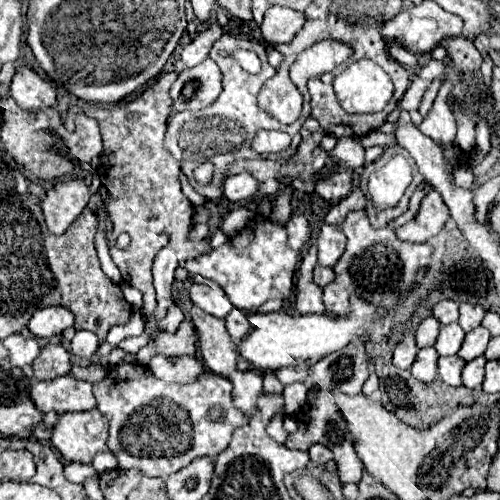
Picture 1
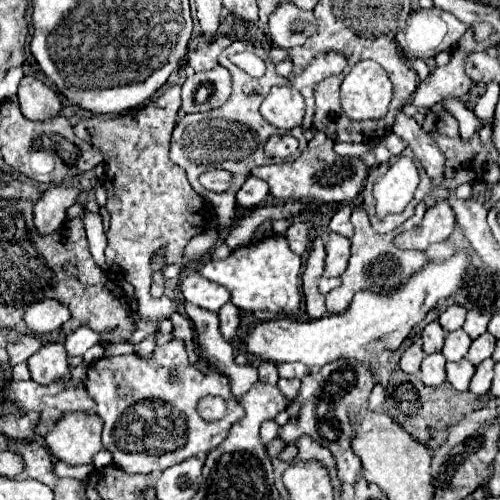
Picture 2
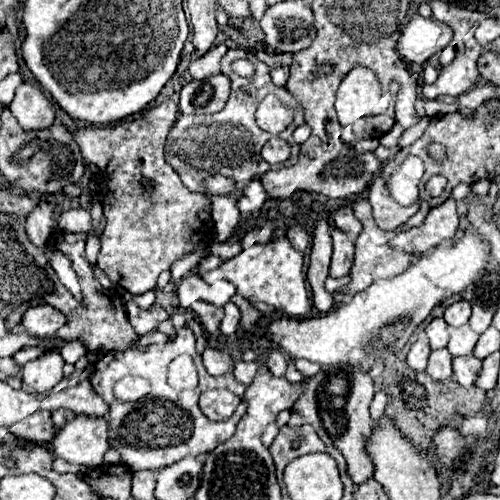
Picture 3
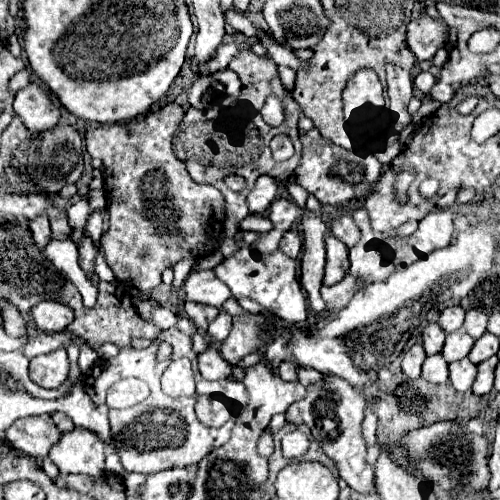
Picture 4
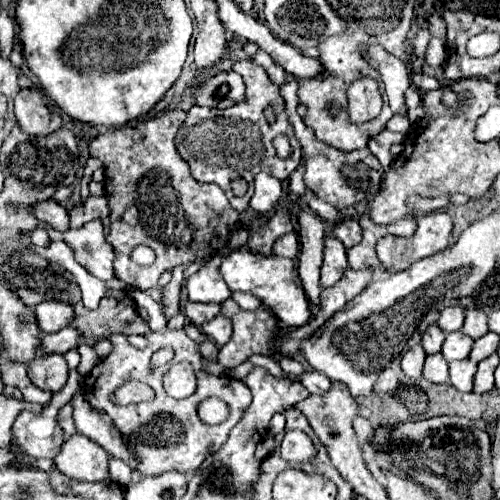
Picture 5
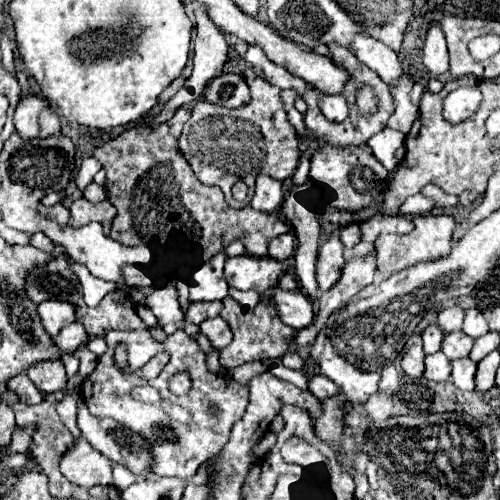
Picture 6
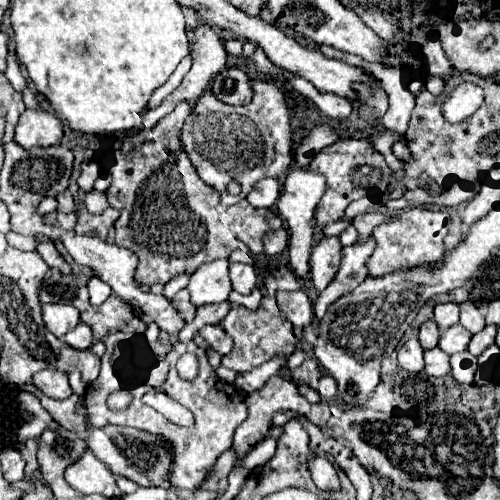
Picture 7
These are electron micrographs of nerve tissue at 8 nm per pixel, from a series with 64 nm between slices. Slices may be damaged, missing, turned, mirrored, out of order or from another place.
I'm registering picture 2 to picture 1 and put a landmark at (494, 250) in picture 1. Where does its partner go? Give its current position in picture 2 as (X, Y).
(499, 255)

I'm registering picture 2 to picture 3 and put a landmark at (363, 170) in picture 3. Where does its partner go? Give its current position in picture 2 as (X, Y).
(358, 174)

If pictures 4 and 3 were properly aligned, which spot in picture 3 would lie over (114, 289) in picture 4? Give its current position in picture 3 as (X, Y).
(109, 293)

